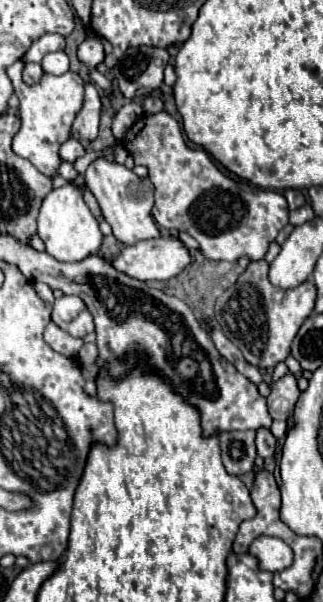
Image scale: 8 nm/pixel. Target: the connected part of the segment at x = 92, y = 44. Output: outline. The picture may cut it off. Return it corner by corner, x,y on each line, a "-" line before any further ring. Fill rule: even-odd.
86,38
86,40
78,46
78,58
80,58
80,62
84,62
88,68
96,68
96,66
102,64
102,60
104,60
102,42
100,42
98,38

